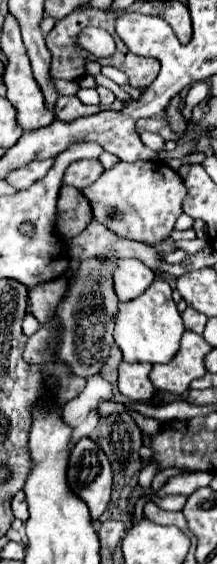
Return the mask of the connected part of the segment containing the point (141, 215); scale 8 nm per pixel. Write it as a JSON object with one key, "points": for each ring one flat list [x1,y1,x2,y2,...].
{"points":[[136,161,118,163,108,169,104,177,82,189,82,195,90,201,94,221,100,221,118,237,138,243,162,243,176,227,176,219,182,215,182,203,188,189,184,187,178,171,160,161]]}

